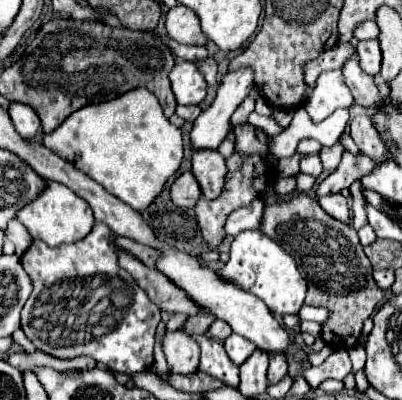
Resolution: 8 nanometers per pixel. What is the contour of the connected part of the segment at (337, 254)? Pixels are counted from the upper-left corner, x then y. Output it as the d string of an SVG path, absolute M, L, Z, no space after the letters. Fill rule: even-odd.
M296 194L288 200L268 204L260 220L260 232L284 246L284 250L296 260L302 274L306 274L308 294L304 304L324 306L330 310L330 318L322 324L322 338L332 348L352 348L360 340L364 320L374 312L382 300L382 290L372 278L372 266L362 250L358 234L352 226L330 218L314 196Z

